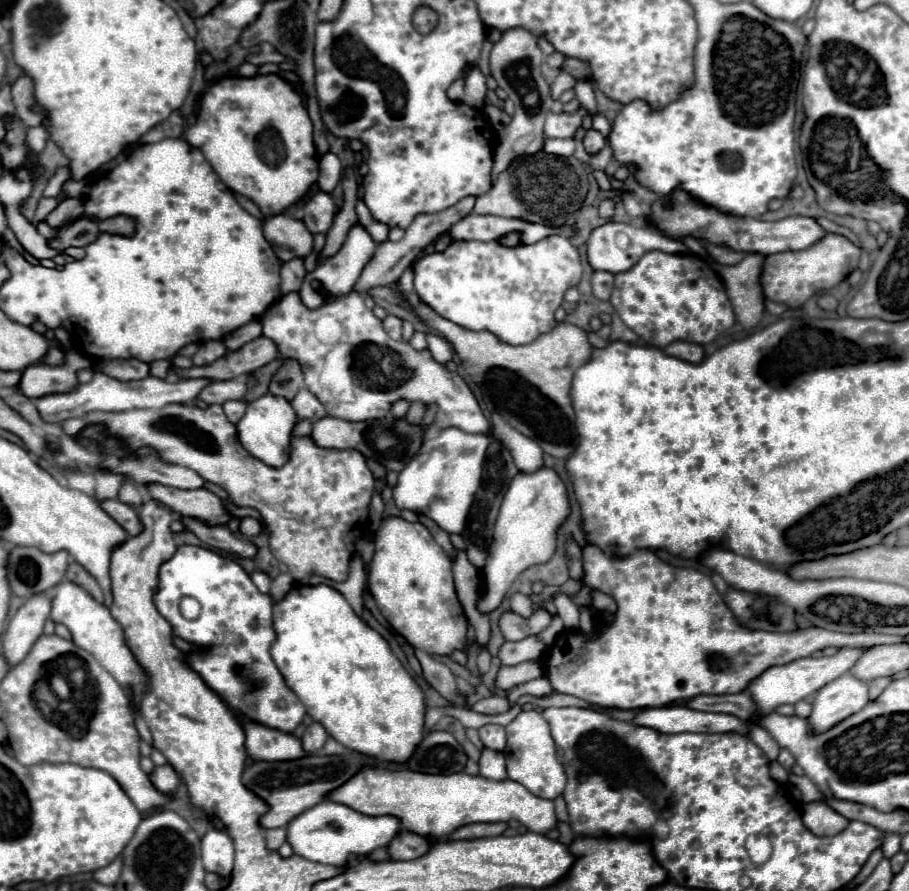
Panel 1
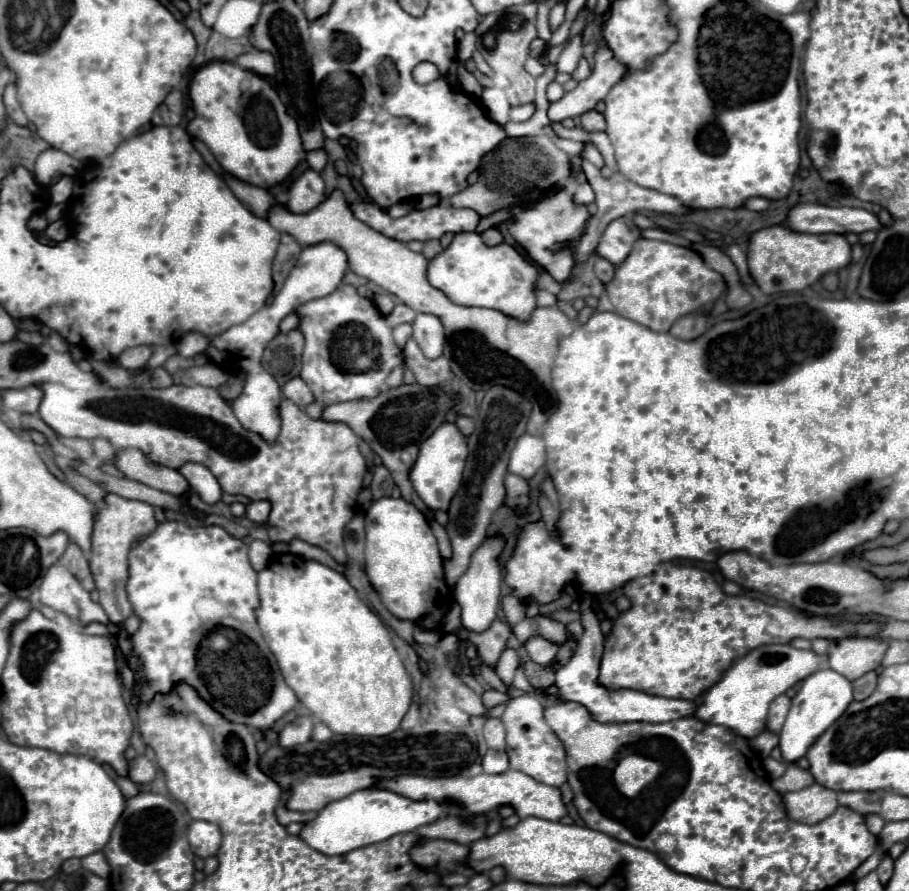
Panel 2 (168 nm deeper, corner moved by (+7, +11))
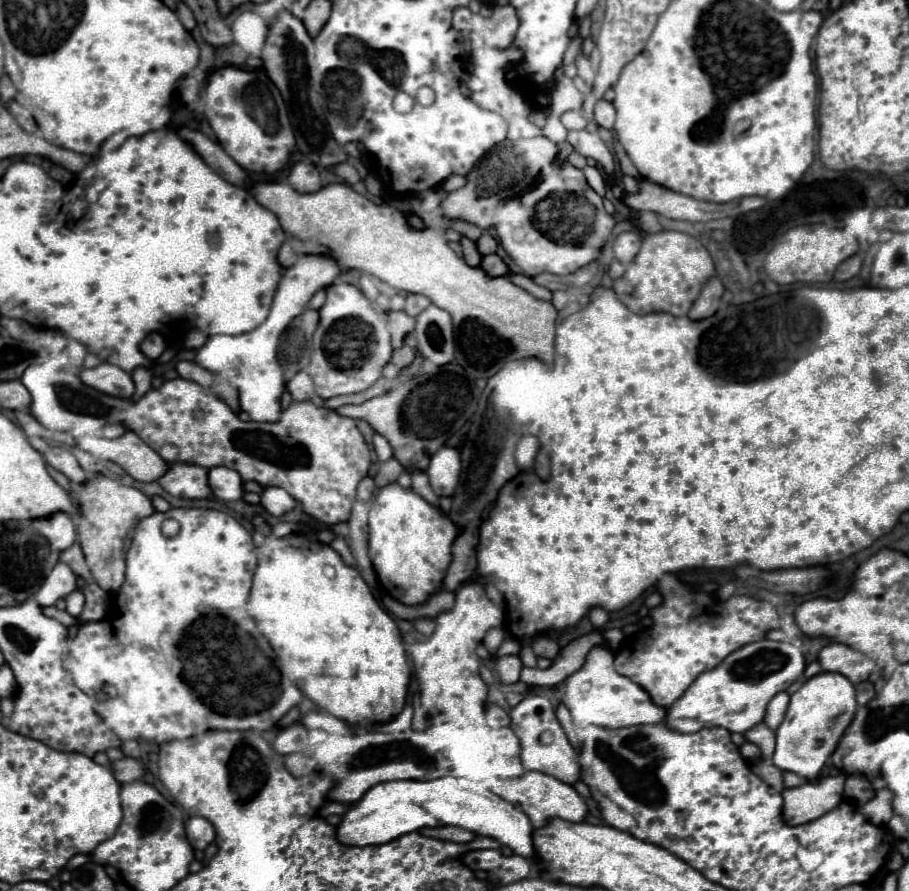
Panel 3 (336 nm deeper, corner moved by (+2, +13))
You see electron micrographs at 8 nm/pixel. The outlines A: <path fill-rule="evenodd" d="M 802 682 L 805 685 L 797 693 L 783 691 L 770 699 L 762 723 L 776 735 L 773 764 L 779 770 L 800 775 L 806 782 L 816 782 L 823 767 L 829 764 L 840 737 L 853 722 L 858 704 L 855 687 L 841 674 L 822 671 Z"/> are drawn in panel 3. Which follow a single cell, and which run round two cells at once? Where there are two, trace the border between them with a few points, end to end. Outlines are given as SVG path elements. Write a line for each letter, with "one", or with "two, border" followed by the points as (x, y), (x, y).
A: two, border (791, 691), (784, 717), (775, 730)

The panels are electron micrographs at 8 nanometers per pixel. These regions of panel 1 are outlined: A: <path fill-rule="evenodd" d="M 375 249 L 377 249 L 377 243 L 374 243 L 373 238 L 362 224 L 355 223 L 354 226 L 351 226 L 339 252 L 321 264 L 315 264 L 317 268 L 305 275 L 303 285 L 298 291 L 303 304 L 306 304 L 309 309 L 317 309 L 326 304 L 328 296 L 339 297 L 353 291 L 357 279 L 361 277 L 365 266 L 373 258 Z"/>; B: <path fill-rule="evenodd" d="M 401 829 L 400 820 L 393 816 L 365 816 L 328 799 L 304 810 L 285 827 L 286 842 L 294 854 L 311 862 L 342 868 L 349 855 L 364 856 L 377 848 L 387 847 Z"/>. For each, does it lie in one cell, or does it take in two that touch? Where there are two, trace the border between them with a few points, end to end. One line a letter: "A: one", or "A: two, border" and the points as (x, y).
A: one
B: one

